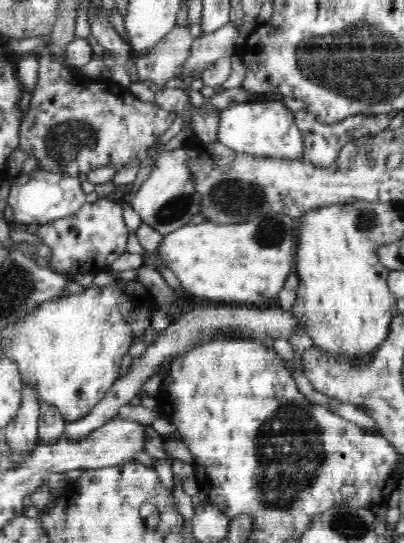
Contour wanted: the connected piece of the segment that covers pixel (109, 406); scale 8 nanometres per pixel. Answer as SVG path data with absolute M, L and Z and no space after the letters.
M203 307L183 314L183 317L176 317L167 330L158 332L156 341L149 345L147 351L133 360L129 373L121 377L109 389L106 397L100 400L85 417L77 421L66 423L63 434L69 440L80 440L89 435L94 429L100 428L107 421L117 417L119 407L127 405L133 398L138 397L143 385L154 375L162 371L165 360L173 359L175 356L185 354L187 351L206 343L207 341L226 339L226 338L244 338L247 340L263 340L264 338L289 339L295 329L300 327L295 315L289 310L280 308L270 309L249 309L249 307Z

